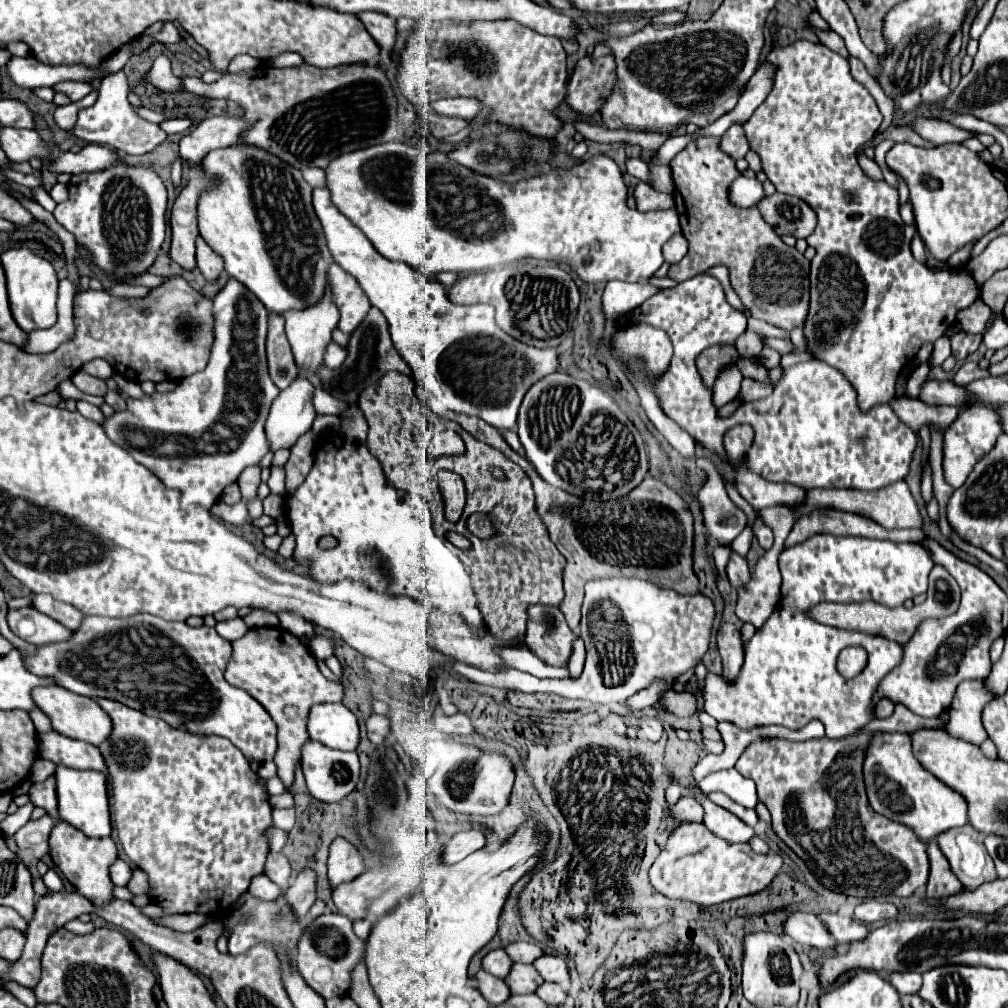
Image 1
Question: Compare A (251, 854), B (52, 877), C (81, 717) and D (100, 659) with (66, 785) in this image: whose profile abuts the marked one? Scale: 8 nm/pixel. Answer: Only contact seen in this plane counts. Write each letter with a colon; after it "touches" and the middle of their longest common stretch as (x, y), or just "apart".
A: touches (110, 810)
B: apart
C: apart
D: apart

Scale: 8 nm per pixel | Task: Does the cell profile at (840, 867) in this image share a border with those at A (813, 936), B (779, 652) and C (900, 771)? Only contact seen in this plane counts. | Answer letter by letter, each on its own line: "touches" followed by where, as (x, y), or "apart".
A: apart
B: touches (842, 737)
C: touches (872, 807)

